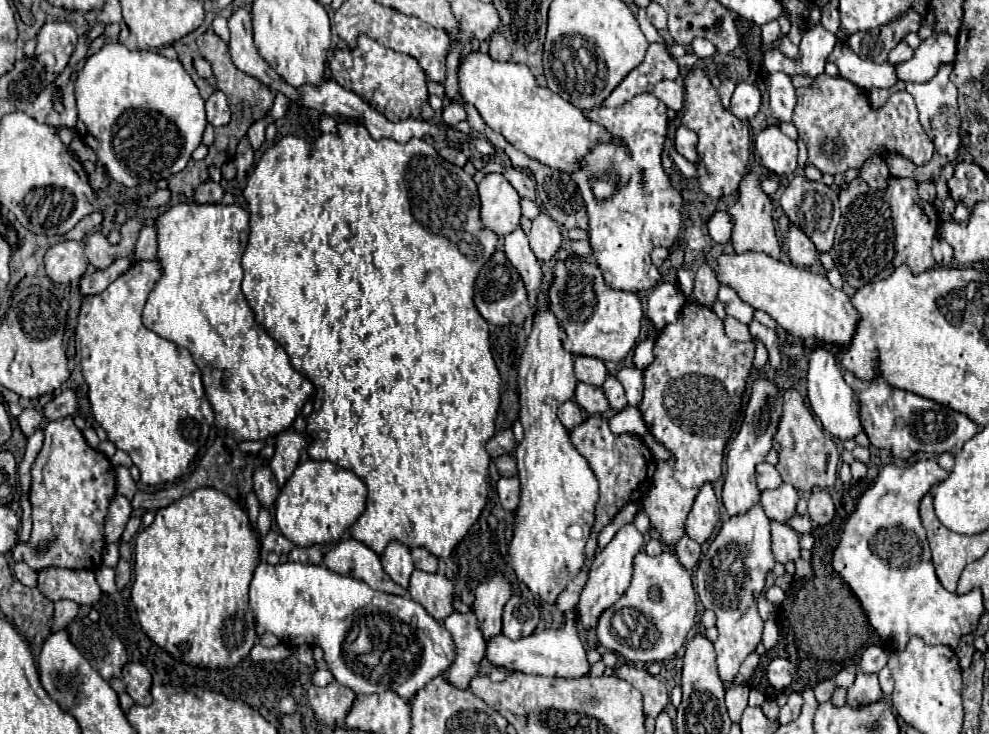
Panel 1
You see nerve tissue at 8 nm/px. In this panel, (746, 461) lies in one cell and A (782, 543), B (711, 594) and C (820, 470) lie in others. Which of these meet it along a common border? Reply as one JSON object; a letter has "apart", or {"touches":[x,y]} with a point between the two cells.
{"A":"apart","B":{"touches":[744,512]},"C":{"touches":[779,416]}}

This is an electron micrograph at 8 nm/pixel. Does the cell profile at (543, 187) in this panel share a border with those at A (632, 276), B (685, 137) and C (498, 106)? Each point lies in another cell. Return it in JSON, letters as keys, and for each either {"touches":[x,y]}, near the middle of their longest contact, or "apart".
{"A":{"touches":[582,199]},"B":"apart","C":{"touches":[508,141]}}

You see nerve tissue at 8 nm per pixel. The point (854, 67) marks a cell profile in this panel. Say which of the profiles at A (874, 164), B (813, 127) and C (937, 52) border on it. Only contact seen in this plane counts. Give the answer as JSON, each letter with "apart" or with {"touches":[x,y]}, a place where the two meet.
{"A":"apart","B":{"touches":[852,82]},"C":{"touches":[895,73]}}

